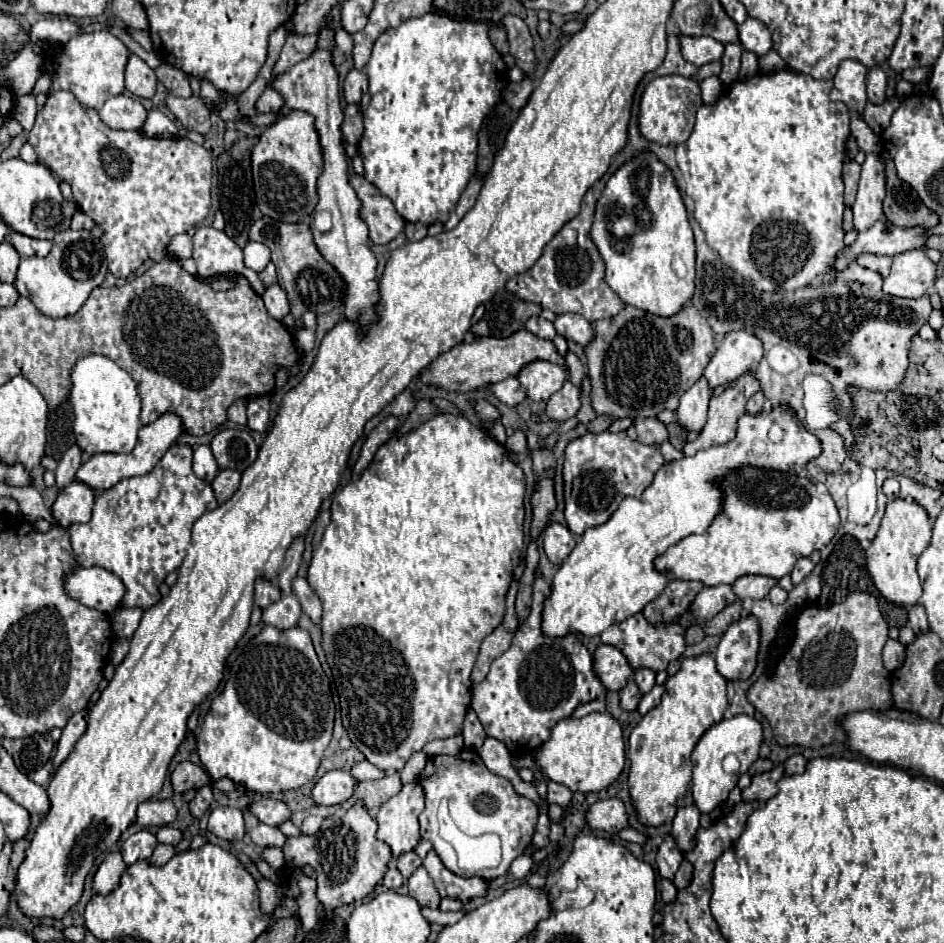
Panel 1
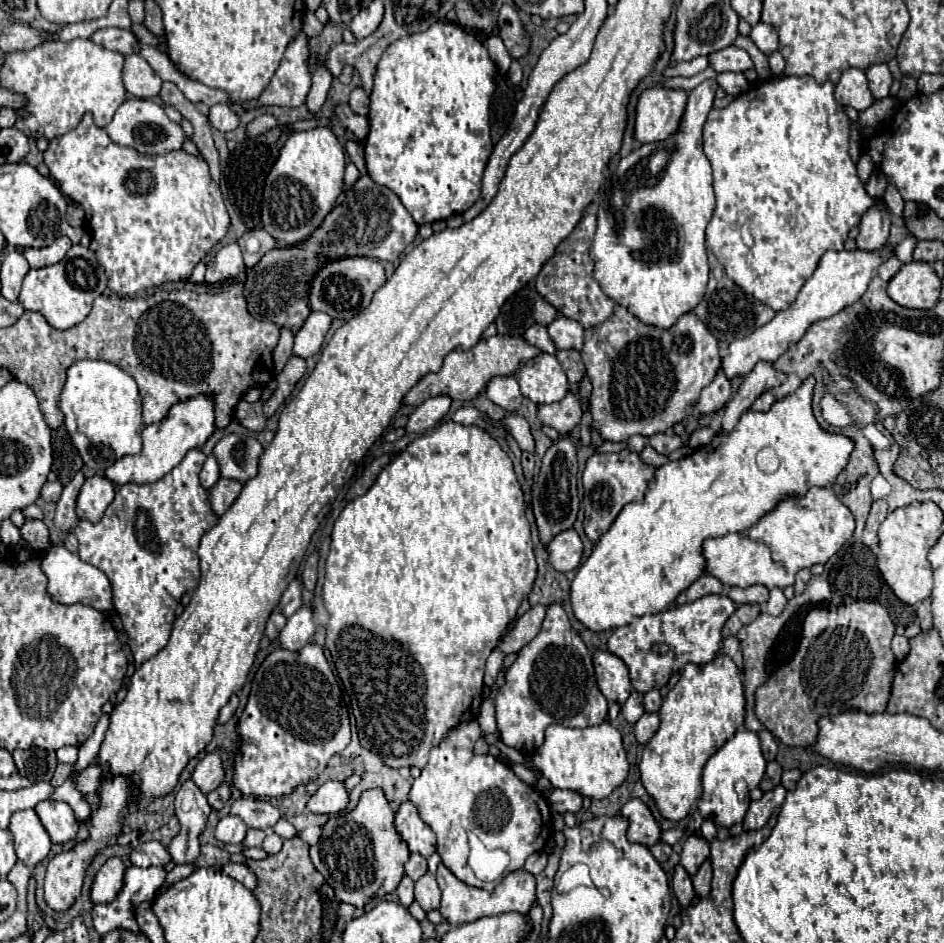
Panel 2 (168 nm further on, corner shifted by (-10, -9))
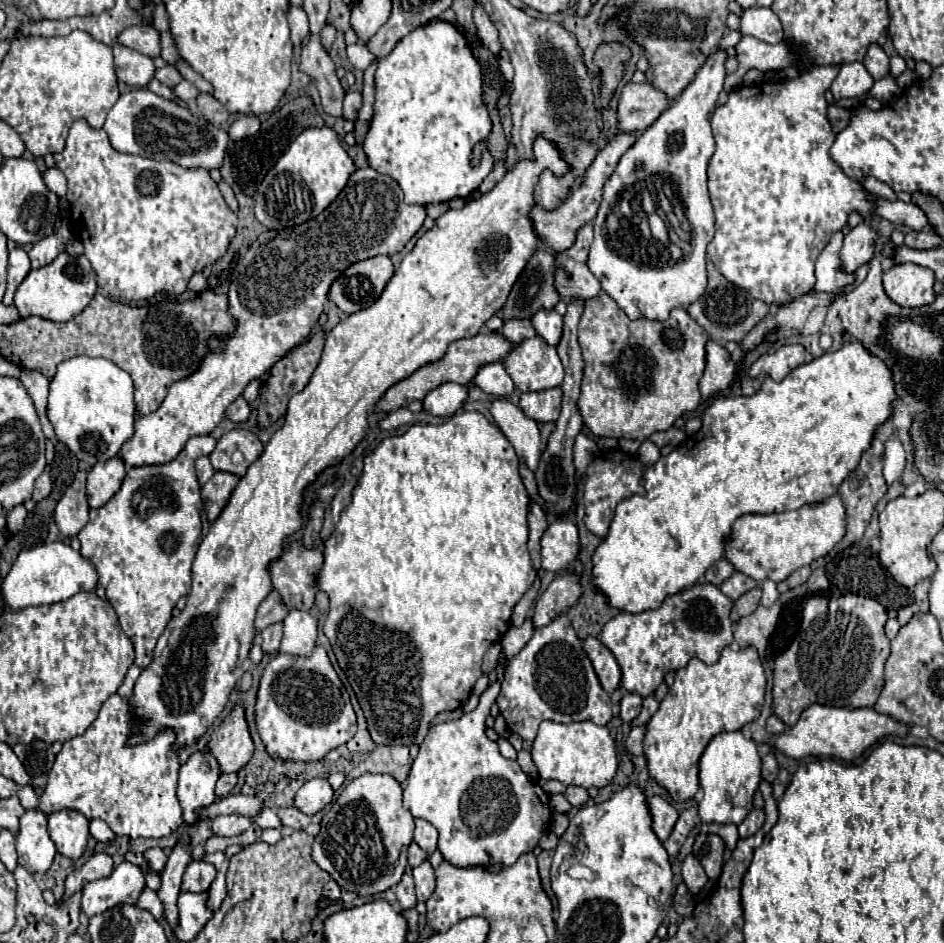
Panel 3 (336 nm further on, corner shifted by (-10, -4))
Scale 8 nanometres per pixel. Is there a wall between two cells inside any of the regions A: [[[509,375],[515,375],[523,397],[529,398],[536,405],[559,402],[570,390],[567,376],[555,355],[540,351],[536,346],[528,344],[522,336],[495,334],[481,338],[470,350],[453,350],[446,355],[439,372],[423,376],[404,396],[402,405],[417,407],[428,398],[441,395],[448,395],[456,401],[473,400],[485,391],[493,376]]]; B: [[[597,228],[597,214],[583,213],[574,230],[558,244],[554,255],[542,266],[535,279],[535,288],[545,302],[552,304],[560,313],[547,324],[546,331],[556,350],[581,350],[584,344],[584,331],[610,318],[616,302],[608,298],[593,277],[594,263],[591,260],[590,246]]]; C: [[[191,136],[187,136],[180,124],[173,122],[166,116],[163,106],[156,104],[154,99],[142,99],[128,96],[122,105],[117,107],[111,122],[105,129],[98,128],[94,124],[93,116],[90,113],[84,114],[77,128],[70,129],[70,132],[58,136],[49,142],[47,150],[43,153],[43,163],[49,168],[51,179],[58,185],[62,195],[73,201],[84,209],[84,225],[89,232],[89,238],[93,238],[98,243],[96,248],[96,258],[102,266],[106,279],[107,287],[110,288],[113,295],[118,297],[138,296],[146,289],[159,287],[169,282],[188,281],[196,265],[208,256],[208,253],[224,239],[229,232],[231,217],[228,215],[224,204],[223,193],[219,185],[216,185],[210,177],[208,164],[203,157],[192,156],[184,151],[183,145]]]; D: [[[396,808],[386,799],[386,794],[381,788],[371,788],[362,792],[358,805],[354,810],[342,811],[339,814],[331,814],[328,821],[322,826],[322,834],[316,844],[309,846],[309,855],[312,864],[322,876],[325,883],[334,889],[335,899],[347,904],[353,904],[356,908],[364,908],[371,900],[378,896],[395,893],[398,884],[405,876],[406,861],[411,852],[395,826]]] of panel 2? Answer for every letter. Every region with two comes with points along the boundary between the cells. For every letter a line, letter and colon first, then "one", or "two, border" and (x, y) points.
A: two, border (541, 351), (534, 357), (523, 361), (517, 367), (515, 374)
B: two, border (560, 314), (575, 319), (585, 328)
C: two, border (105, 129), (115, 143), (133, 147), (148, 155), (182, 149)
D: one

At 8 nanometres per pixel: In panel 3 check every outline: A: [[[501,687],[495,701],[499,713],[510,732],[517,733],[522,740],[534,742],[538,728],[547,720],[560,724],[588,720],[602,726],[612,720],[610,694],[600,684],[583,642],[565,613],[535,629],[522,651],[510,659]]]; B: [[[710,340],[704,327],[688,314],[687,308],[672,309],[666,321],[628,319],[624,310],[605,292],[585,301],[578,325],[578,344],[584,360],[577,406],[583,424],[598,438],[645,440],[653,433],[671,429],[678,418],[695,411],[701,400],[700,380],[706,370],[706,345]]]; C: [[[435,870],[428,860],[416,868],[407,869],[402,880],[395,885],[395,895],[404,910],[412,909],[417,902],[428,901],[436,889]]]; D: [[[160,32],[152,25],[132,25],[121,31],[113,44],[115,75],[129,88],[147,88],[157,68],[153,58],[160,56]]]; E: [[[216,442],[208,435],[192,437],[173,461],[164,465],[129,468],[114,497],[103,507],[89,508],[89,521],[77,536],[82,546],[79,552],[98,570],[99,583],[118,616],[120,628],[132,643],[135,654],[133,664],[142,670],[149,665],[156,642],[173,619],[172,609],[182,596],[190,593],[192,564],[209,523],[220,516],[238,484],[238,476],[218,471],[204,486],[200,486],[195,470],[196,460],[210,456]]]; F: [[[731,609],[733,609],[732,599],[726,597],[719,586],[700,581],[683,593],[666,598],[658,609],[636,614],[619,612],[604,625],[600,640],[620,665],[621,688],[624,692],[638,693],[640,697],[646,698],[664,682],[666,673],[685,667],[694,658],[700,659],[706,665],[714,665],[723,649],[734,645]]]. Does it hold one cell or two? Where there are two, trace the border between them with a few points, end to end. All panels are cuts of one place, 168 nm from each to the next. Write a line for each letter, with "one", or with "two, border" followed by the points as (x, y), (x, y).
A: one
B: one
C: two, border (413, 868), (414, 894), (417, 901)
D: two, border (116, 42), (147, 54), (152, 58)
E: two, border (201, 486), (201, 501), (208, 523)
F: one

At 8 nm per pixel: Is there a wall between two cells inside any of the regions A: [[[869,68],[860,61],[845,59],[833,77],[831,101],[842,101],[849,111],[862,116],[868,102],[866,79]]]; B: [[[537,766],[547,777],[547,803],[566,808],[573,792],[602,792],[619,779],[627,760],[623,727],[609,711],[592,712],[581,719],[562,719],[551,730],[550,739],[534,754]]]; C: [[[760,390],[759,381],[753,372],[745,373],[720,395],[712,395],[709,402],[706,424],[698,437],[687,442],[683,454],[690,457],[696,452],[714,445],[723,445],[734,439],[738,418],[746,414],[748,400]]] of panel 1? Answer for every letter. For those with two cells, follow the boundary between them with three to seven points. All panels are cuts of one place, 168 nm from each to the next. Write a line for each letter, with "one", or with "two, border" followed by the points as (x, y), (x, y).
A: one
B: two, border (548, 780), (559, 782), (573, 791)
C: one

